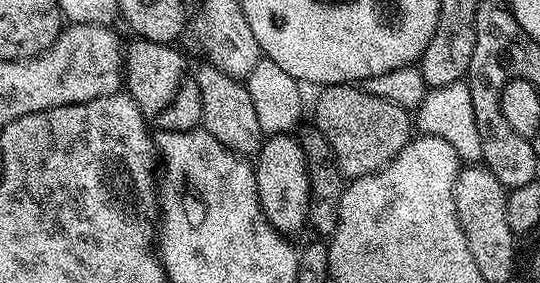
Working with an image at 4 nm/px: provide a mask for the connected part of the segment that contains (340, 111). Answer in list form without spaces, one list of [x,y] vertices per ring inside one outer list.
[[[330,83],[322,86],[320,91],[321,96],[313,107],[312,122],[323,133],[323,137],[327,137],[333,150],[333,158],[337,160],[337,168],[346,180],[352,181],[382,171],[408,145],[411,138],[411,115],[406,108],[391,101],[383,101],[383,97],[375,97],[351,83]]]

